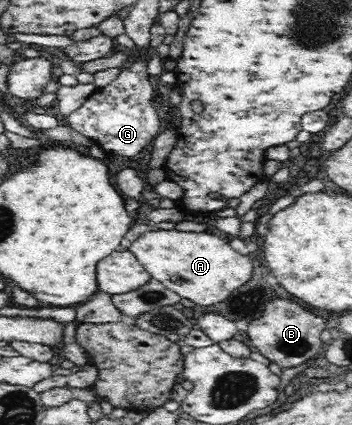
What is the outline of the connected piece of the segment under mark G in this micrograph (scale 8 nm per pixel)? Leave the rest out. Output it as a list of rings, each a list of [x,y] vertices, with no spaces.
[[[148,47],[145,59],[133,63],[131,67],[121,70],[116,80],[105,87],[97,89],[83,103],[79,110],[68,116],[69,125],[88,137],[93,143],[102,148],[108,156],[135,157],[139,155],[161,131],[161,119],[151,105],[153,87],[149,82],[147,63],[157,49]]]

